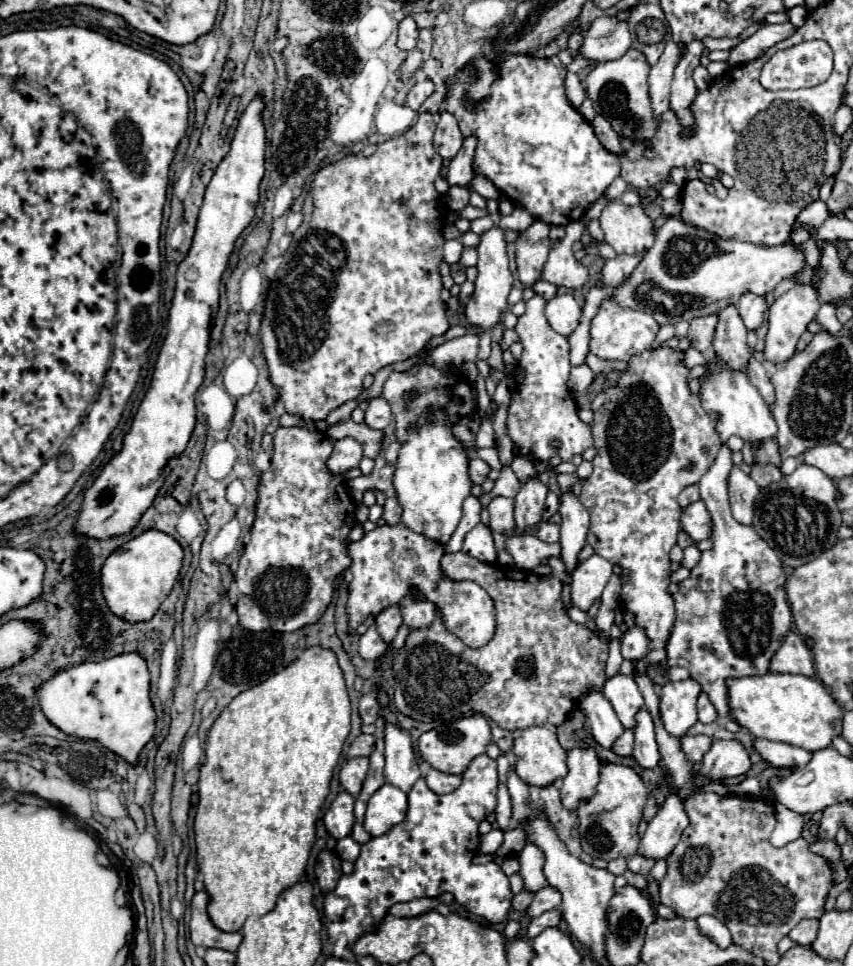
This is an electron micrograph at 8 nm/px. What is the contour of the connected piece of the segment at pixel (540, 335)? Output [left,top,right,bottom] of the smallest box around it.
[507,295,593,463]

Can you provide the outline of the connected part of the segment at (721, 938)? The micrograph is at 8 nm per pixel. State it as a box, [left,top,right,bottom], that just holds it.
[697,915,731,947]

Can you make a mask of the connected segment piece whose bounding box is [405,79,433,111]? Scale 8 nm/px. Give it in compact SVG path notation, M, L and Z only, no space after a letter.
M427 79L427 81L421 81L421 83L417 83L411 91L409 91L409 95L407 95L407 107L411 107L413 111L419 111L419 107L423 105L423 101L429 97L433 93L433 83Z

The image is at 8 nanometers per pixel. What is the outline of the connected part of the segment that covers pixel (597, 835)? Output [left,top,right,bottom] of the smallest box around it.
[577,765,649,861]

